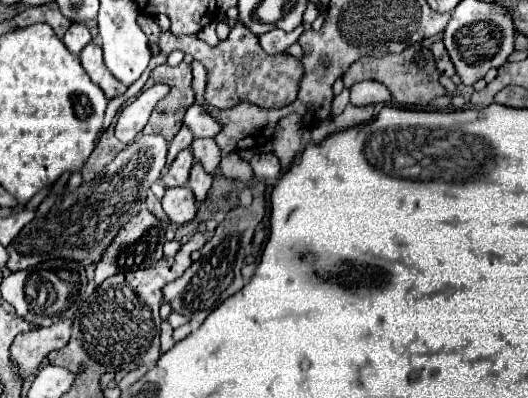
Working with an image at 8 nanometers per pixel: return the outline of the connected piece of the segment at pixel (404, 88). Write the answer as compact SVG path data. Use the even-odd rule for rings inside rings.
M412 44L410 48L398 54L386 54L382 58L372 58L372 56L360 58L346 70L342 80L346 88L350 88L360 80L376 80L390 90L392 104L400 104L400 106L428 106L434 98L446 94L444 86L440 84L440 74L438 74L432 50L422 44Z

